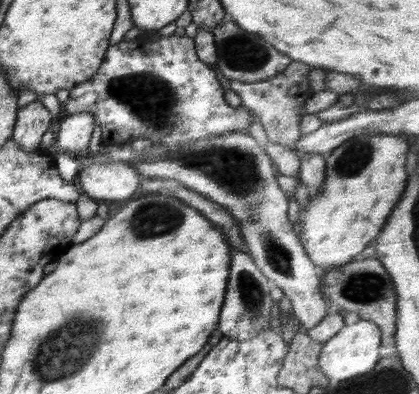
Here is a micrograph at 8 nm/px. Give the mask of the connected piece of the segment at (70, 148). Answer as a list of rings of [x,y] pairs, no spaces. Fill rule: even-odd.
[[[74,113],[61,118],[56,150],[60,153],[78,153],[88,148],[96,120],[91,113]]]

